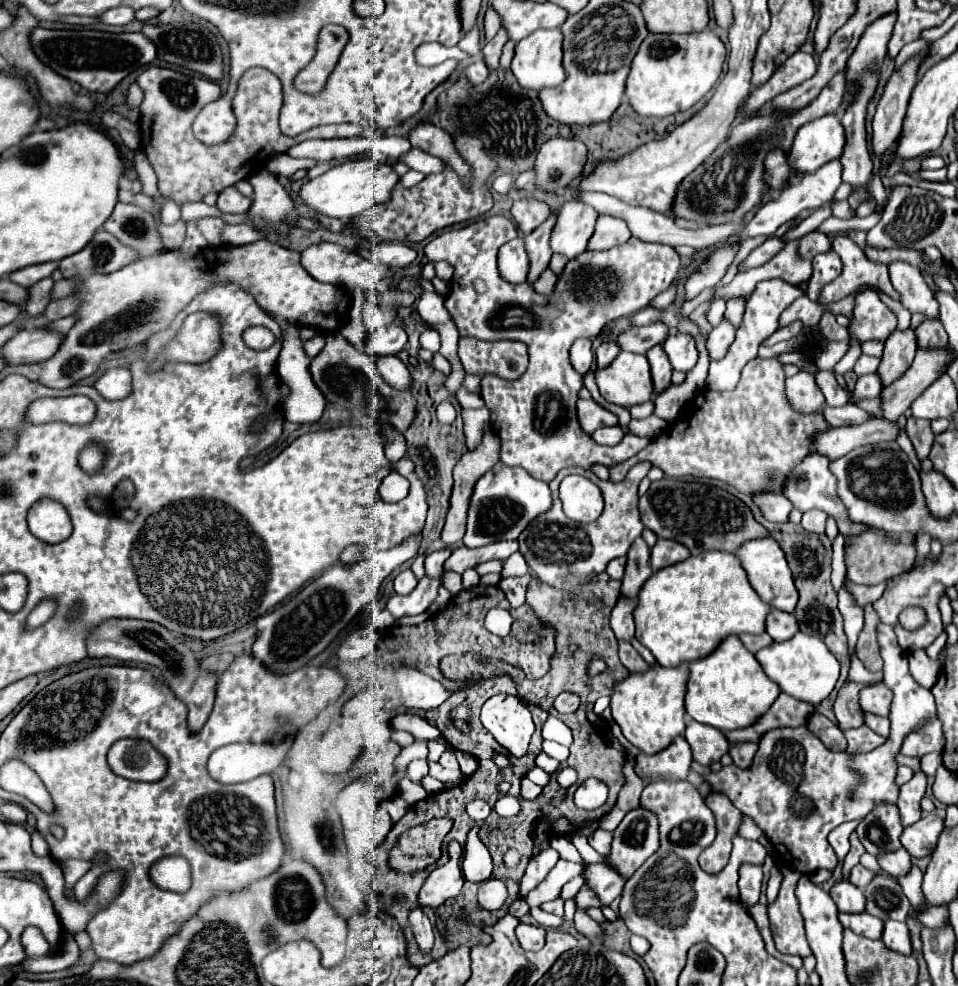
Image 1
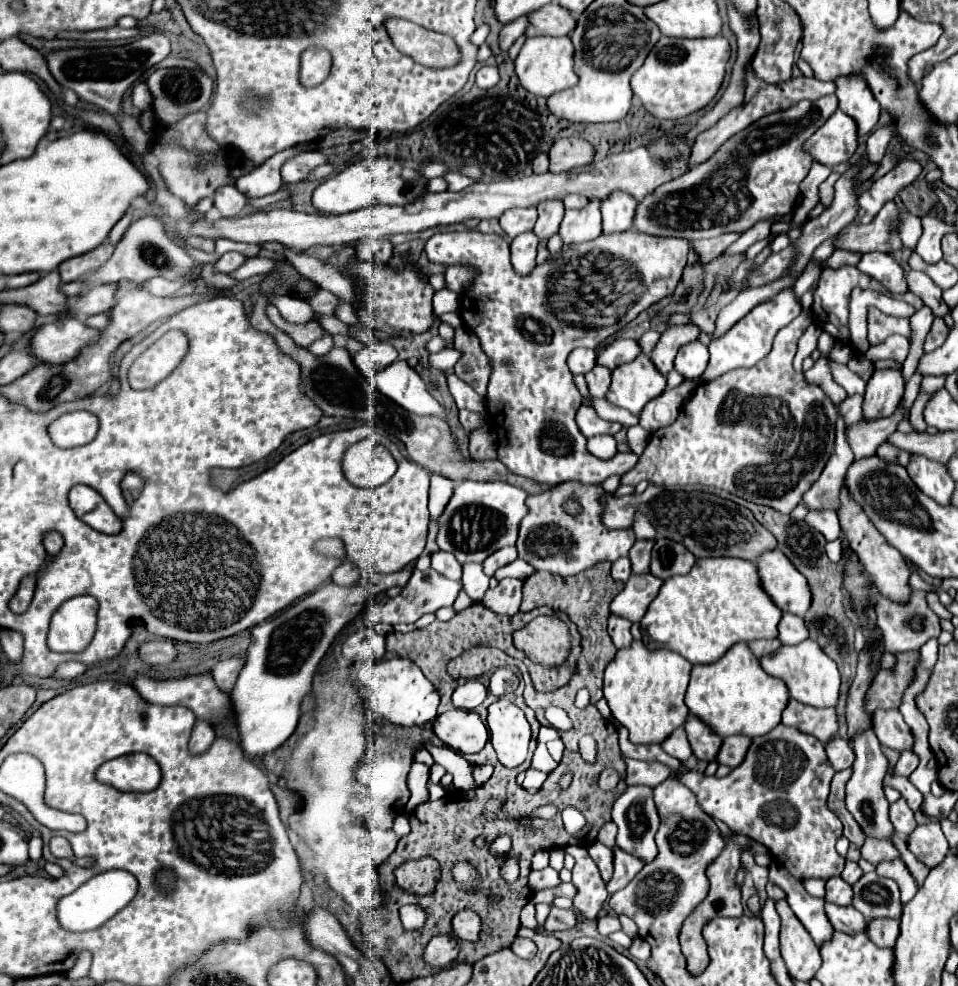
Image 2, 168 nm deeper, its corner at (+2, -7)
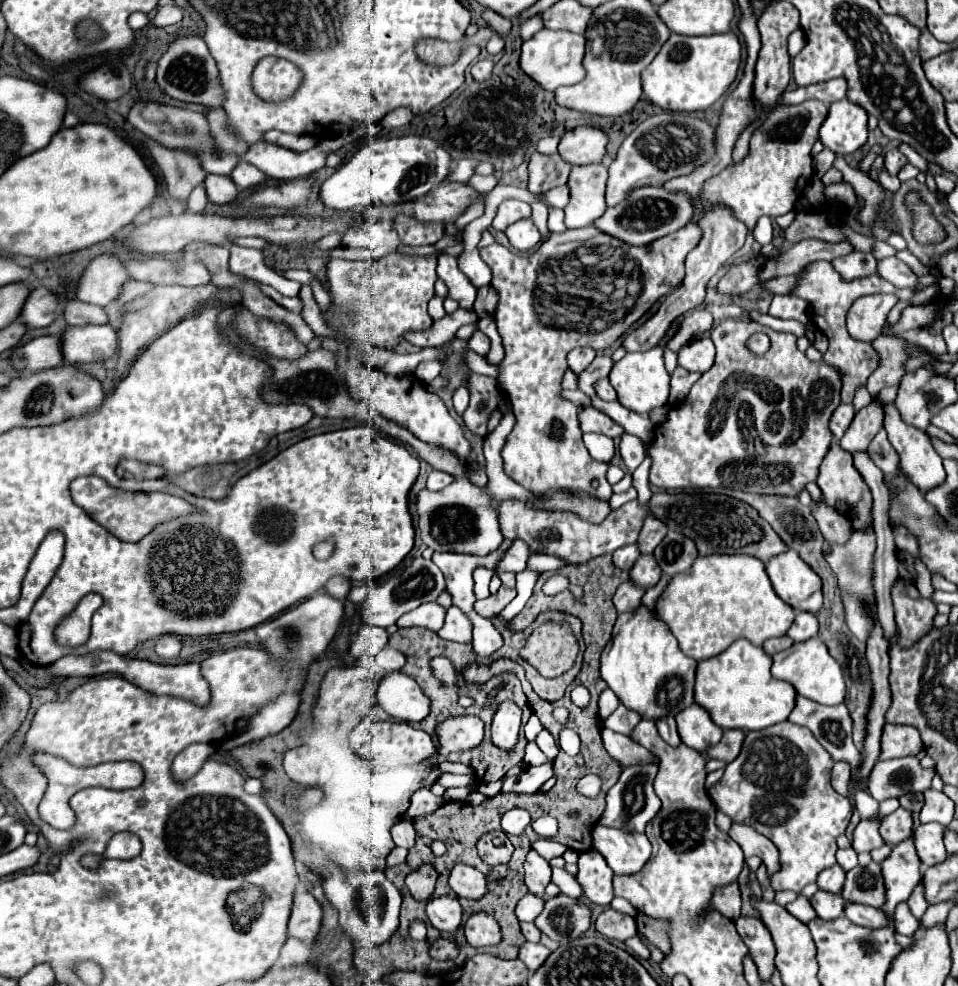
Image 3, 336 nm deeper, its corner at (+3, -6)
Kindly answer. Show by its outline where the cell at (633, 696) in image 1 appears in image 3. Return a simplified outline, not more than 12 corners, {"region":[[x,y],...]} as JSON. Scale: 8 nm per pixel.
{"region":[[652,611],[618,615],[600,675],[658,721],[694,703],[696,661]]}

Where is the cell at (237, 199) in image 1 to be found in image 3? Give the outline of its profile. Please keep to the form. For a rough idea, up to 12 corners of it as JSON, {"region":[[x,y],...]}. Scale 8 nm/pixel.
{"region":[[208,175],[206,193],[216,205],[232,203],[238,195],[230,177]]}

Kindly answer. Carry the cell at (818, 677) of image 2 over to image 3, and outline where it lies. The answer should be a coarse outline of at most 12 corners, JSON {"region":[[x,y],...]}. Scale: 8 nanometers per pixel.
{"region":[[812,637],[772,655],[772,675],[822,705],[844,701],[844,677]]}

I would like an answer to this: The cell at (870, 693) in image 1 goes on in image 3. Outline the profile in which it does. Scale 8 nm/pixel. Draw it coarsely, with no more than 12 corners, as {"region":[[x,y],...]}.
{"region":[[886,723],[882,757],[918,755],[922,739],[912,725]]}

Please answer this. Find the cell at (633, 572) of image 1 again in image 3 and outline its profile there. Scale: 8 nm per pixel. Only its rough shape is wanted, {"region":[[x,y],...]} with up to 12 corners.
{"region":[[652,515],[638,537],[640,553],[650,555],[666,537],[668,527]]}

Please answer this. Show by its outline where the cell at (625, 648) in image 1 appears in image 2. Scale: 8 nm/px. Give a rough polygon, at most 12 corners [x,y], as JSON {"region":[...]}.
{"region":[[609,616],[609,634],[617,648],[633,642],[631,622]]}

